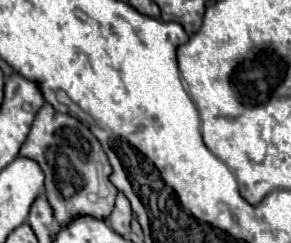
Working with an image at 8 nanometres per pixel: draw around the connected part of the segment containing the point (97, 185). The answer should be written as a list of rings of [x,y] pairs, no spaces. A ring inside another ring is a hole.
[[[49,102],[37,112],[31,132],[19,152],[39,162],[47,180],[47,202],[55,208],[55,220],[63,226],[71,216],[91,214],[99,220],[105,220],[111,214],[117,188],[109,182],[109,162],[99,144],[87,126],[69,114],[57,112]]]

